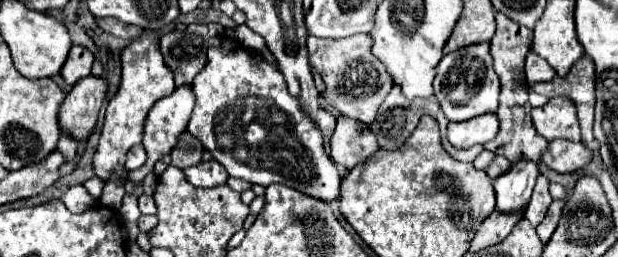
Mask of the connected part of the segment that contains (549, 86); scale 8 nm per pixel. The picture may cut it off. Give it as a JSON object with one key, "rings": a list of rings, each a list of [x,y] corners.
{"rings":[[[589,56],[579,58],[573,64],[573,70],[565,78],[553,78],[551,82],[541,82],[533,86],[537,94],[547,98],[567,96],[577,102],[583,144],[593,140],[593,106],[595,106],[595,66]]]}

